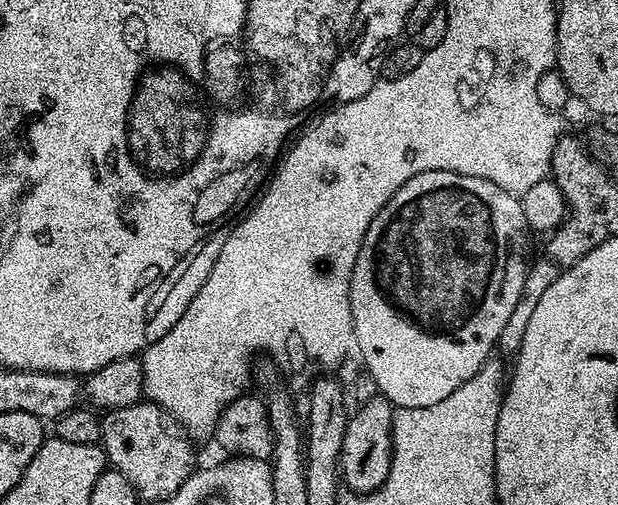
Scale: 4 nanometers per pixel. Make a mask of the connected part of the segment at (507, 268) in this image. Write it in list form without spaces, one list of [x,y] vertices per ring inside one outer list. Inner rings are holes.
[[[421,170],[412,180],[408,180],[380,208],[376,220],[366,229],[364,244],[356,256],[356,266],[350,281],[350,307],[354,321],[354,342],[356,350],[362,353],[366,361],[365,373],[378,385],[378,394],[387,398],[395,408],[424,408],[428,404],[436,404],[444,400],[444,396],[452,396],[460,384],[472,380],[476,372],[495,353],[500,332],[504,332],[504,324],[516,312],[516,300],[520,300],[520,292],[524,292],[524,280],[528,269],[526,258],[526,234],[528,227],[521,201],[515,195],[504,192],[495,182],[484,180],[480,176],[458,174],[455,170]]]

